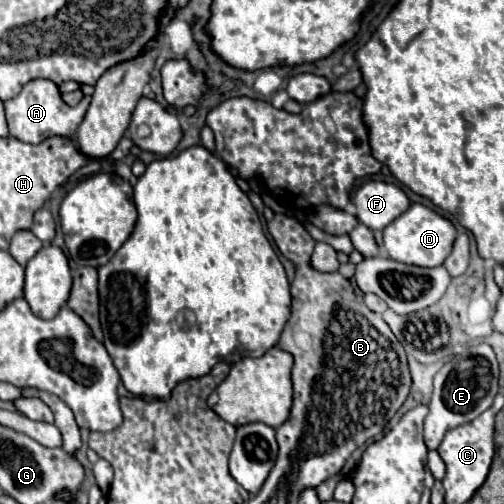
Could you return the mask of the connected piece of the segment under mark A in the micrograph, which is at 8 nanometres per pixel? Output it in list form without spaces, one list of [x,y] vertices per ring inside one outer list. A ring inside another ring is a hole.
[[[44,78],[30,80],[18,96],[4,102],[8,132],[20,142],[30,142],[30,144],[40,144],[50,136],[74,136],[88,110],[88,104],[90,104],[90,96],[84,96],[80,104],[72,108],[62,100],[60,90],[52,80],[44,80]]]

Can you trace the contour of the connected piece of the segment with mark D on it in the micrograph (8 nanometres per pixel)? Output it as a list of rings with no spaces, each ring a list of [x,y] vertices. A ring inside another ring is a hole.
[[[412,204],[404,214],[400,214],[392,224],[384,228],[384,248],[388,258],[424,268],[440,266],[448,258],[454,238],[456,238],[454,224],[448,218],[434,212],[432,208],[426,208],[424,204]]]

